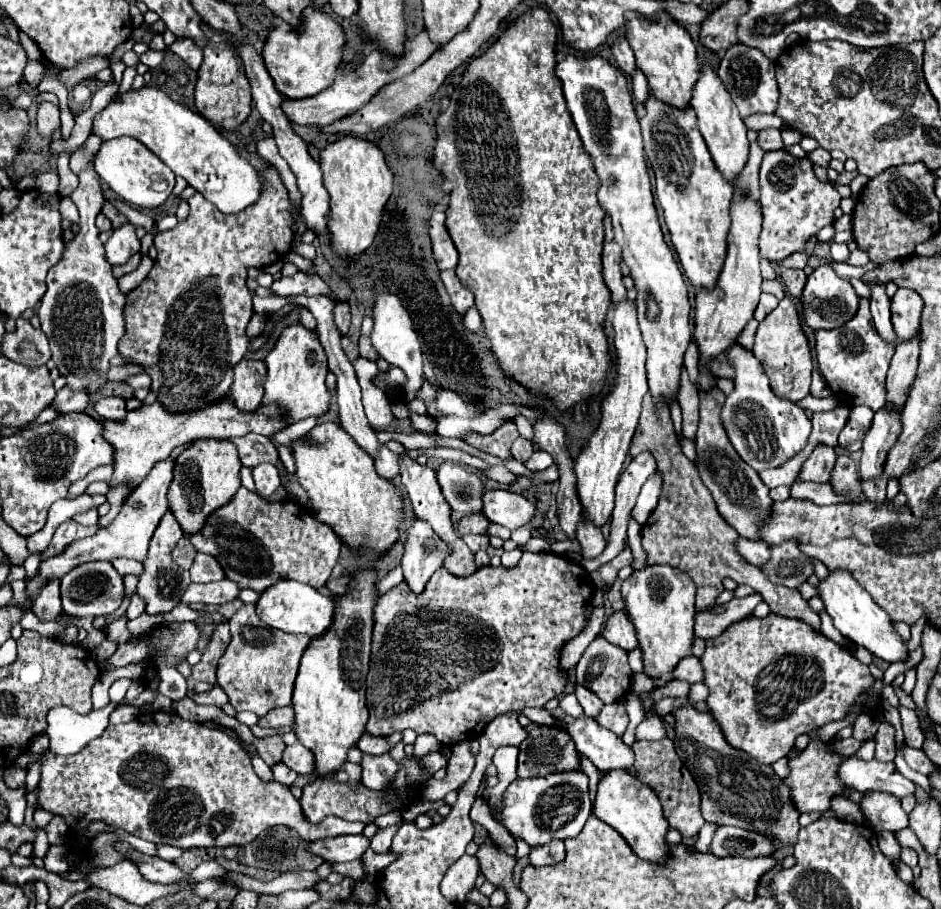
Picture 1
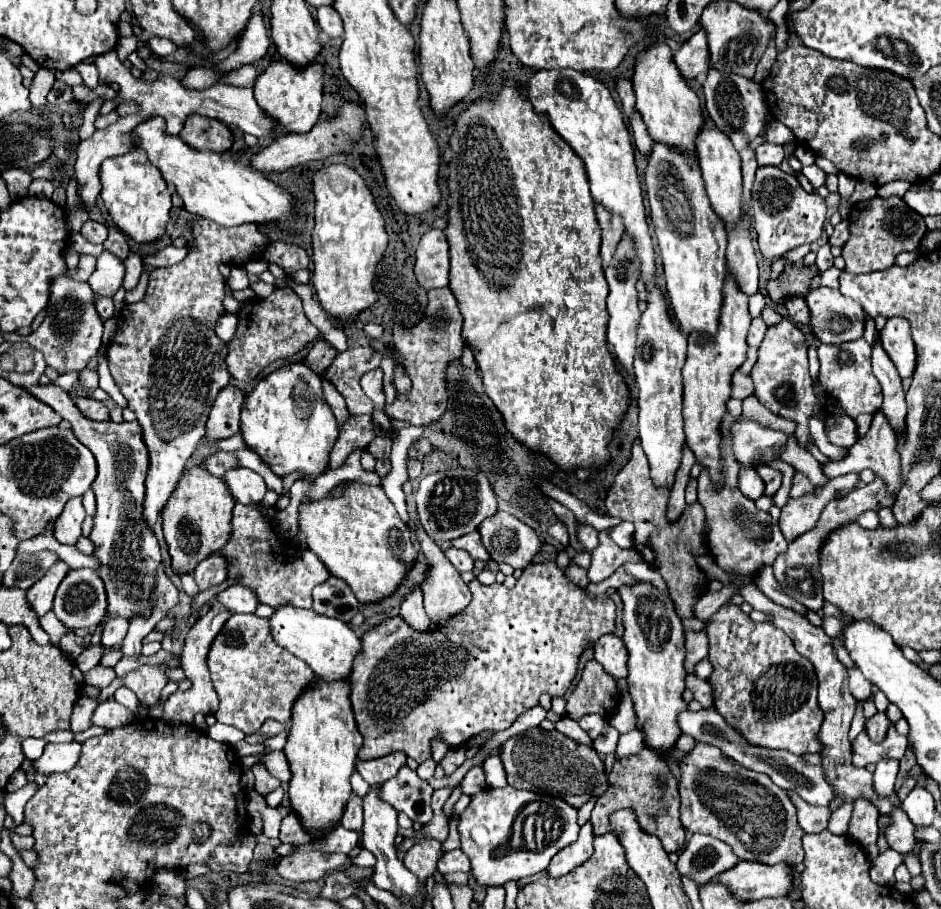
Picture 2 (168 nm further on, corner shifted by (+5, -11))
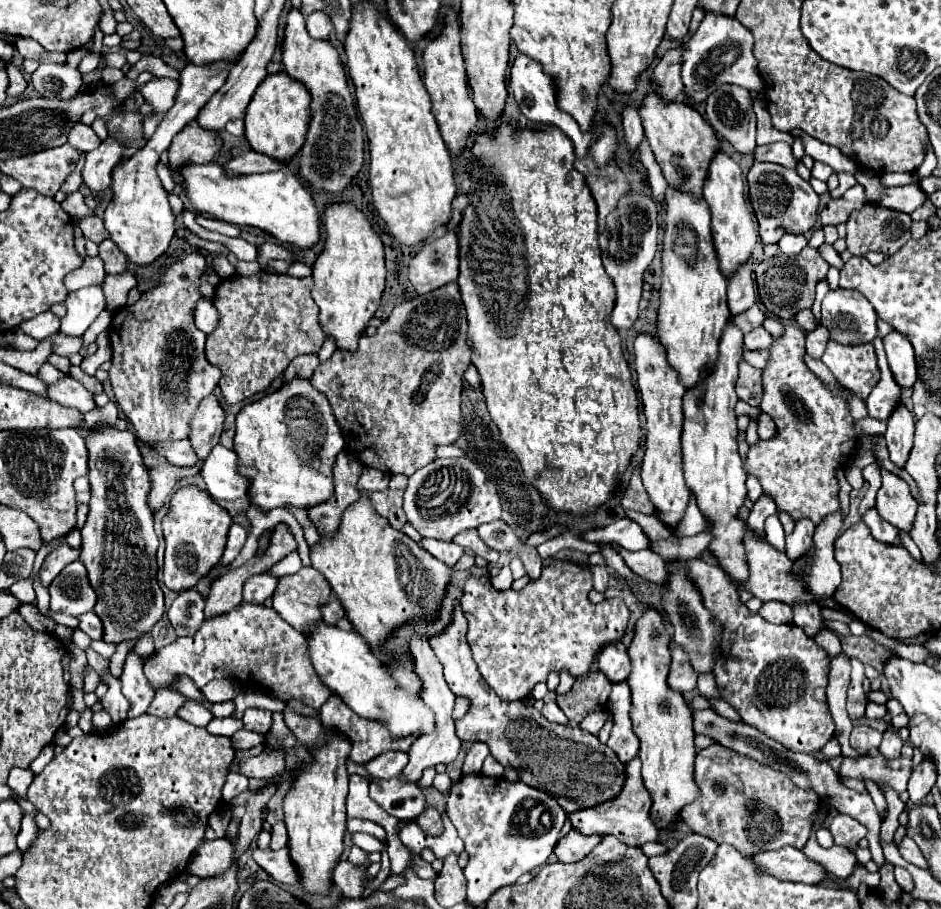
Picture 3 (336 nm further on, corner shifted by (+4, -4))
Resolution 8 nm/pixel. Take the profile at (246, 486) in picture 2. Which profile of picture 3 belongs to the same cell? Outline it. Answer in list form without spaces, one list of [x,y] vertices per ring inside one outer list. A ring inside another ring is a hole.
[[[216,445],[204,459],[200,471],[208,493],[214,499],[238,499],[248,495],[248,479],[236,473],[236,453],[222,445]]]

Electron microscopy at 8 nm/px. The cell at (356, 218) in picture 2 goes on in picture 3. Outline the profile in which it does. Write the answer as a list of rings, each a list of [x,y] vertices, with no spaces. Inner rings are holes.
[[[332,203],[324,213],[326,245],[314,263],[312,295],[318,305],[322,331],[336,341],[338,349],[356,351],[368,321],[374,317],[384,291],[384,247],[370,221],[352,203]]]

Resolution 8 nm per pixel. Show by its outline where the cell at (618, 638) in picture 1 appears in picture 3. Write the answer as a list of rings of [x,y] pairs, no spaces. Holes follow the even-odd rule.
[[[620,641],[606,645],[598,653],[598,667],[612,683],[626,681],[626,677],[630,675],[630,659],[626,647]]]

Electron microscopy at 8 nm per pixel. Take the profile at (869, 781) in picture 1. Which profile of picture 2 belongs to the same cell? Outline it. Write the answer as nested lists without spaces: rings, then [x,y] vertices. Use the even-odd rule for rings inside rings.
[[[881,760],[873,772],[873,788],[879,796],[893,796],[895,794],[895,780],[897,780],[899,760]]]

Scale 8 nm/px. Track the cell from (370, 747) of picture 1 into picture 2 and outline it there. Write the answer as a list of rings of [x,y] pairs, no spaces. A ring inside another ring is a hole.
[[[387,754],[385,758],[373,758],[369,762],[361,762],[357,760],[357,772],[363,776],[363,780],[367,784],[381,784],[381,782],[387,782],[389,778],[393,778],[399,768],[405,764],[405,754]]]

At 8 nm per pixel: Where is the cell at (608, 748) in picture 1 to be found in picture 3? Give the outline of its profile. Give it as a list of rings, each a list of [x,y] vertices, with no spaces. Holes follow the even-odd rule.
[[[548,701],[548,703],[544,703],[544,707],[542,707],[542,711],[540,711],[548,721],[554,721],[554,723],[564,723],[564,725],[570,725],[568,721],[566,721],[566,715],[562,713],[562,709],[554,703],[554,701]]]

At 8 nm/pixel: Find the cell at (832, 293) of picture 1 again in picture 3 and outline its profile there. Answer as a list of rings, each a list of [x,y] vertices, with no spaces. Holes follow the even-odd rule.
[[[848,289],[828,291],[828,295],[822,301],[822,323],[830,329],[830,337],[842,345],[872,343],[878,335],[876,321],[878,321],[878,315],[872,303],[858,291],[848,291]]]

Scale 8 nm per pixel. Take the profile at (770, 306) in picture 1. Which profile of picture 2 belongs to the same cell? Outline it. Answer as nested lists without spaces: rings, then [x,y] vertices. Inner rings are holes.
[[[753,318],[753,324],[749,328],[749,336],[747,336],[747,344],[749,346],[759,346],[763,336],[765,336],[765,330],[767,330],[767,324],[763,322],[763,318]]]

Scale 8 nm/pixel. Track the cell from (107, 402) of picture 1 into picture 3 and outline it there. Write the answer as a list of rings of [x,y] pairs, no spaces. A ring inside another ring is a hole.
[[[72,377],[60,379],[52,385],[48,385],[48,397],[66,405],[66,407],[76,407],[82,413],[88,413],[90,409],[96,407],[94,395],[84,389],[84,385]]]

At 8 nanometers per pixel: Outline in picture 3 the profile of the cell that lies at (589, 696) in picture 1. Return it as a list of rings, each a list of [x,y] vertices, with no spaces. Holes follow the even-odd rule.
[[[594,711],[592,715],[588,715],[588,717],[580,723],[580,729],[588,731],[588,733],[592,733],[592,735],[598,735],[598,731],[600,731],[600,727],[604,725],[606,717],[608,717],[608,711]]]

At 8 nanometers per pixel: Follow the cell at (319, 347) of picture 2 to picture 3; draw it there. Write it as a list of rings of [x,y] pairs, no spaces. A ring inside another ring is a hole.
[[[300,355],[284,371],[284,383],[290,383],[290,379],[296,379],[296,377],[308,379],[316,367],[318,367],[318,355]]]

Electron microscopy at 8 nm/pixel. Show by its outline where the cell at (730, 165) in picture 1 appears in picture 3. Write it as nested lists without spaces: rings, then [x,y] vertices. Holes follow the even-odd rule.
[[[716,153],[716,157],[712,159],[706,183],[704,183],[704,201],[710,207],[712,213],[712,241],[714,241],[714,249],[718,255],[718,263],[720,263],[720,271],[726,279],[730,279],[730,275],[734,275],[734,271],[738,271],[738,267],[742,263],[746,263],[746,259],[750,259],[752,249],[758,241],[756,235],[756,225],[754,225],[754,215],[752,211],[748,211],[746,199],[744,199],[744,183],[742,183],[742,171],[738,167],[738,163],[734,163],[730,159],[730,155],[726,153]]]

